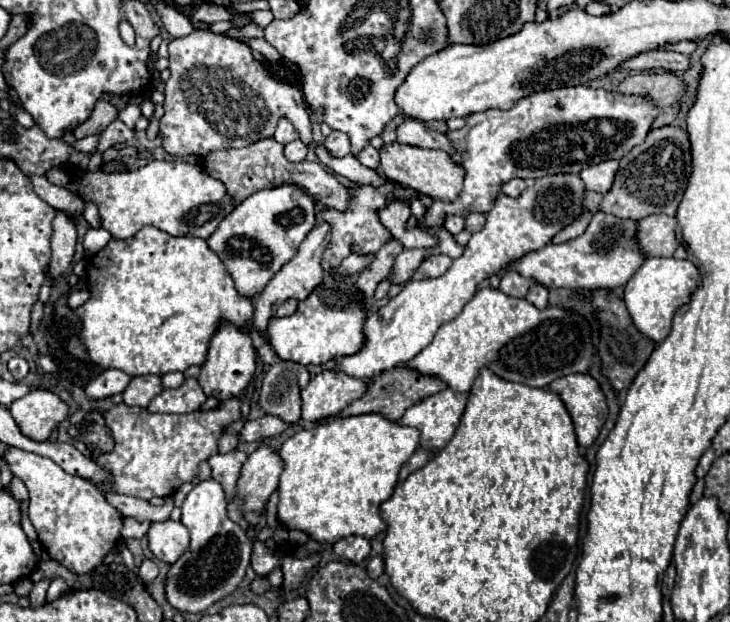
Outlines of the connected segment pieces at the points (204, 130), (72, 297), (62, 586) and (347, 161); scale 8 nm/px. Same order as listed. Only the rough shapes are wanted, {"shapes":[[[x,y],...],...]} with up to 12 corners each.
{"shapes":[[[172,40],[160,136],[206,156],[274,134],[310,144],[302,92],[244,42]],[[76,290],[69,295],[67,303],[76,309],[89,297],[88,290]],[[54,578],[46,600],[52,602],[68,590],[64,578]],[[324,146],[316,154],[328,168],[346,180],[380,186],[376,170],[360,166],[354,156],[332,158]]]}

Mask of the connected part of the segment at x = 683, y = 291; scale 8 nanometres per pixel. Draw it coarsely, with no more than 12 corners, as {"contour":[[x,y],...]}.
{"contour":[[646,258],[624,288],[638,332],[658,344],[700,274],[692,262]]}

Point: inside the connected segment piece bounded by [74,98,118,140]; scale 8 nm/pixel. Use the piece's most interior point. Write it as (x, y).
(104, 113)

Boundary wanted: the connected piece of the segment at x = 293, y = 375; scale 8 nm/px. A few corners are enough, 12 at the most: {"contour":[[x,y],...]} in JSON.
{"contour":[[294,362],[270,366],[260,404],[284,422],[300,418],[300,390],[310,382]]}

